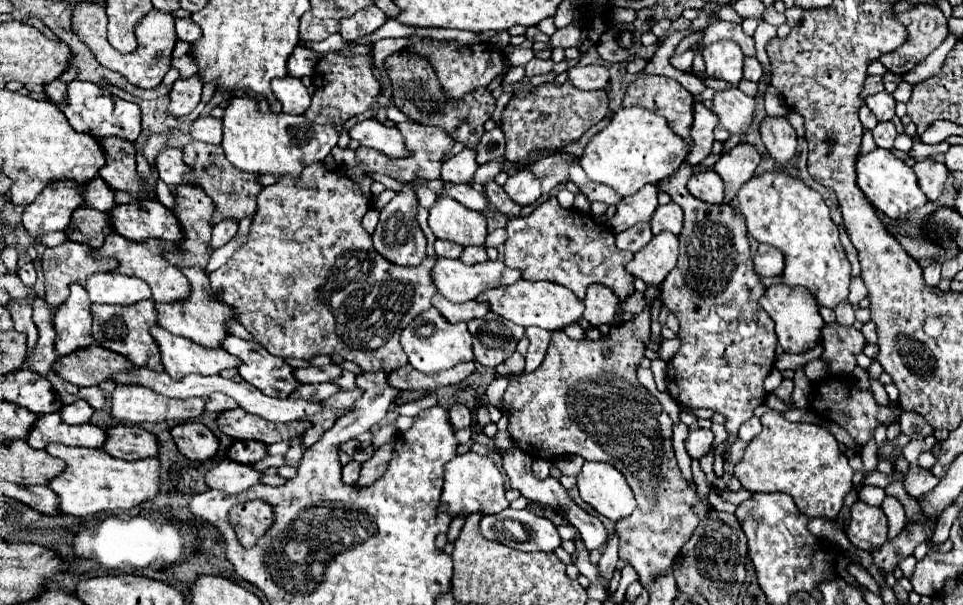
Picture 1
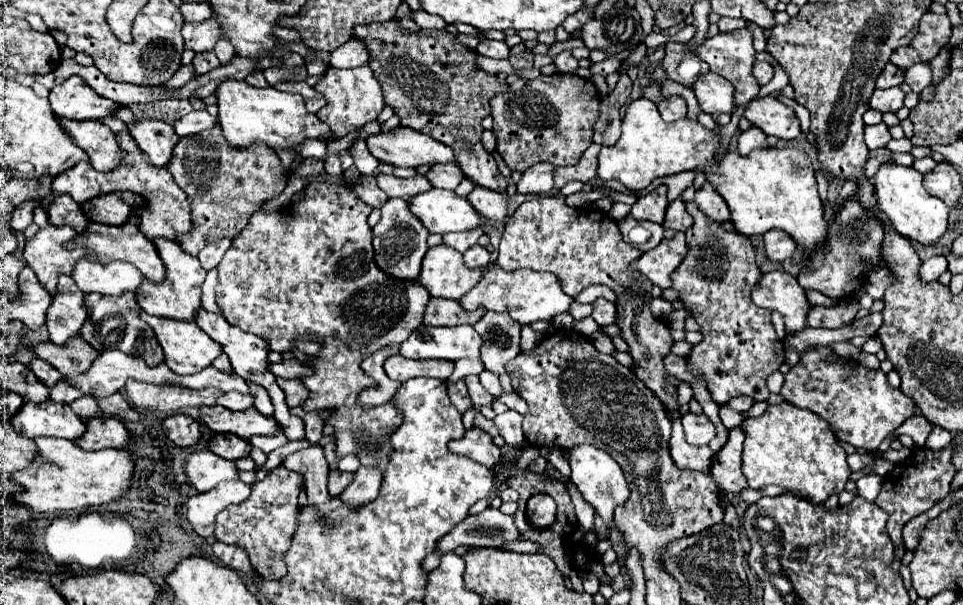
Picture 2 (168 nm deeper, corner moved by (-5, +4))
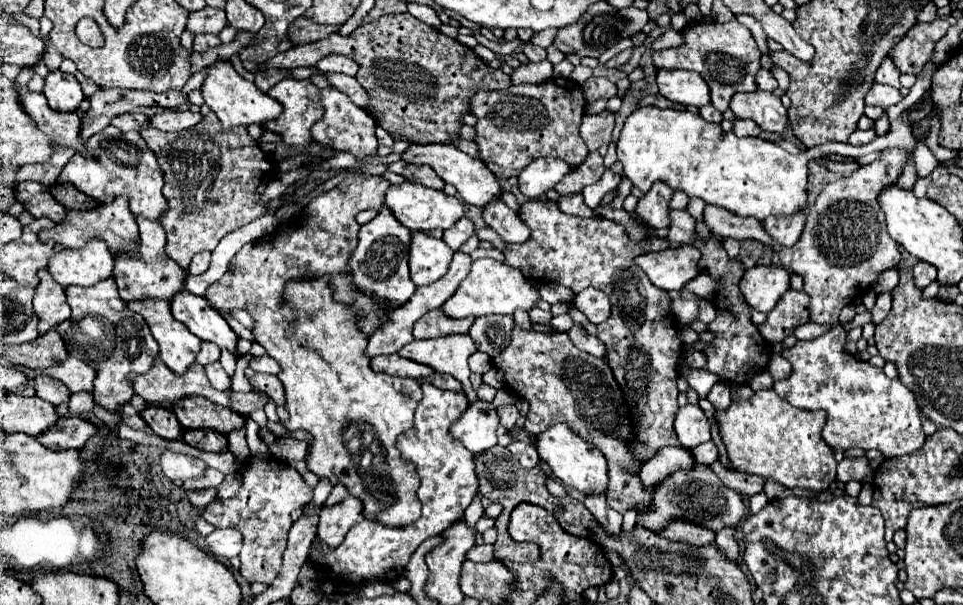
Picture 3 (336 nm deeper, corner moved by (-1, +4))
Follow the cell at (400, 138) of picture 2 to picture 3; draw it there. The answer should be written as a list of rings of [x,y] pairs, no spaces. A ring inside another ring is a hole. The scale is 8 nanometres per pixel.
[[[411,145],[403,155],[403,161],[407,163],[417,163],[417,165],[429,165],[431,169],[435,169],[435,173],[445,181],[457,187],[459,195],[463,197],[465,203],[475,205],[475,207],[487,207],[493,199],[501,197],[501,185],[495,179],[495,175],[491,175],[491,171],[483,165],[481,159],[471,157],[459,149],[455,149],[453,145]]]

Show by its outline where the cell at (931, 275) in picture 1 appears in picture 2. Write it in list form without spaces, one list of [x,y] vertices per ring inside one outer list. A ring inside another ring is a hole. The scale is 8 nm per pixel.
[[[937,255],[931,257],[927,261],[923,261],[921,265],[921,281],[937,281],[941,277],[941,273],[947,271],[947,259]]]

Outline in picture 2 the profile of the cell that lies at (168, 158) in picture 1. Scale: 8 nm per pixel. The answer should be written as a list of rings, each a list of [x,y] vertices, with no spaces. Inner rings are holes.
[[[137,121],[129,125],[129,133],[141,151],[151,157],[151,163],[157,167],[169,167],[175,143],[179,143],[179,135],[175,129],[161,121]]]

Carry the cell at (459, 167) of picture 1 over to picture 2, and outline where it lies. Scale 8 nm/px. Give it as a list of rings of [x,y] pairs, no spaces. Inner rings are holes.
[[[439,163],[433,165],[431,171],[427,173],[427,179],[433,183],[433,187],[439,189],[455,189],[463,177],[465,173],[461,171],[459,163]]]

